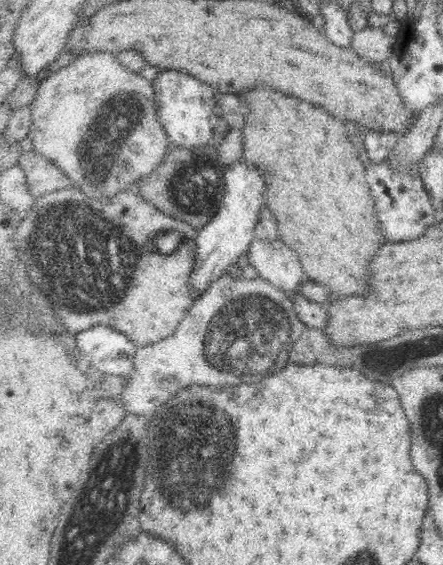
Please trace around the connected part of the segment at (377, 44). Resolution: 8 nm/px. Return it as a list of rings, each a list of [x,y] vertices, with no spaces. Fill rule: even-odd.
[[[366,26],[353,33],[352,44],[349,47],[363,61],[377,66],[393,55],[395,44],[396,37],[387,34],[382,26]]]

